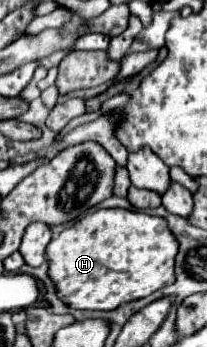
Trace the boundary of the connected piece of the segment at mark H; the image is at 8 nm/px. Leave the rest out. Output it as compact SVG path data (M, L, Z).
M98 209L54 237L46 247L50 263L50 277L56 283L58 297L74 309L102 309L112 311L122 303L142 299L154 291L174 283L174 259L178 255L178 241L172 235L168 221L158 215L148 215L136 209Z

